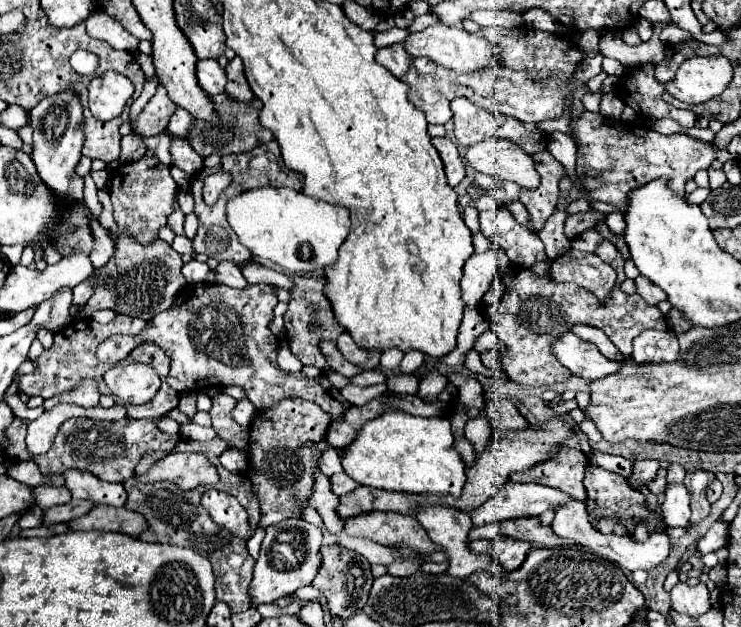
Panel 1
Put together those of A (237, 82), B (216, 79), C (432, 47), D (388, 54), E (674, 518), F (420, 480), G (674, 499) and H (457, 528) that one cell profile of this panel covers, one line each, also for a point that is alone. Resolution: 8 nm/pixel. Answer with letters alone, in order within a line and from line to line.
A
B
C
D
E G
F
H

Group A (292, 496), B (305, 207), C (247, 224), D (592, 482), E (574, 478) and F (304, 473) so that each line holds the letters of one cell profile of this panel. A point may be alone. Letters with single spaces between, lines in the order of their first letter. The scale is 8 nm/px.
A F
B C
D
E

